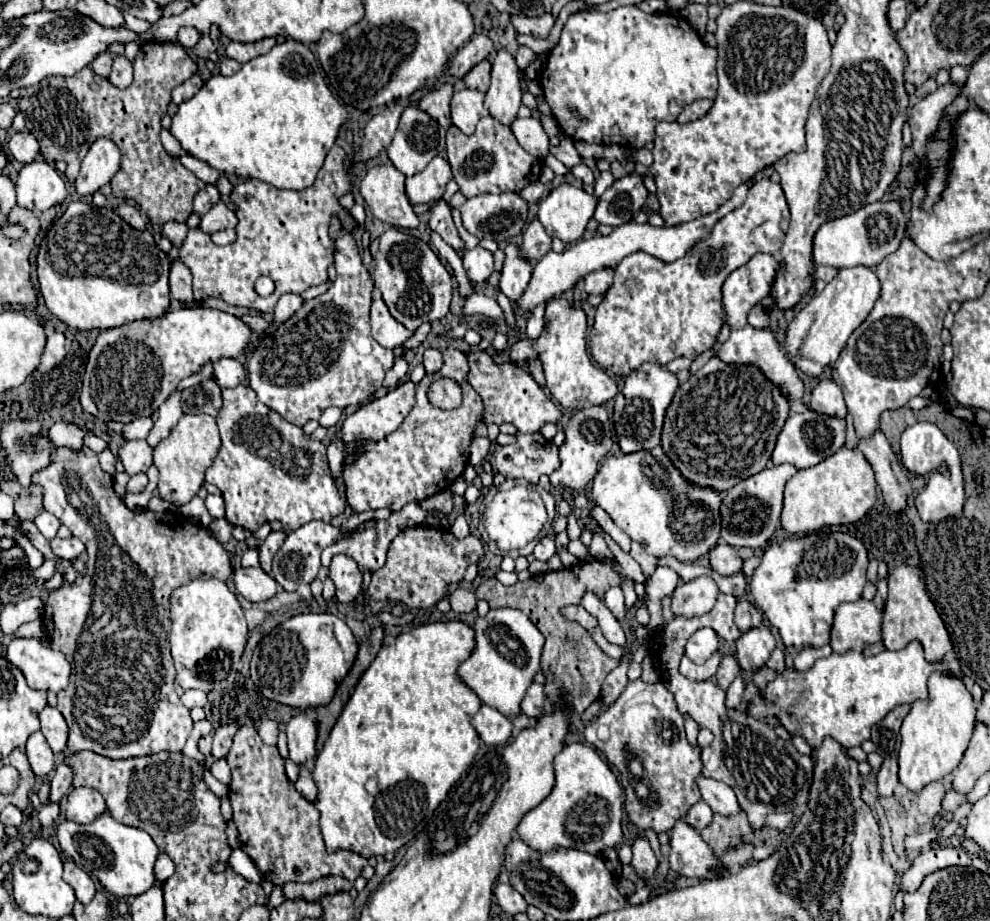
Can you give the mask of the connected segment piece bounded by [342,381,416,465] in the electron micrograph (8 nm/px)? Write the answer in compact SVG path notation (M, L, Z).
M406 381L406 383L400 383L396 389L390 389L384 397L374 399L370 403L362 405L356 413L348 415L342 425L344 463L346 465L356 463L356 459L360 455L360 443L376 443L376 441L382 441L384 437L388 437L390 433L394 433L400 427L400 423L404 421L404 417L408 415L408 411L412 409L414 401L416 401L414 399L414 383Z

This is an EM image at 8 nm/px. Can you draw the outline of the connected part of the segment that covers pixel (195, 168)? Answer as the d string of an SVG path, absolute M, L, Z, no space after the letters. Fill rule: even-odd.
M184 155L182 157L182 163L198 177L198 179L202 179L204 183L216 183L216 179L218 179L218 171L216 169L212 169L208 163L204 163L204 161L200 161L200 159L196 159L196 157L192 157L192 155Z

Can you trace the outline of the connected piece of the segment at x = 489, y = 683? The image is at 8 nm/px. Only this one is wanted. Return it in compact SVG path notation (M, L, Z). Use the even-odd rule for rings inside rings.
M508 607L490 609L484 617L478 615L472 629L476 633L476 647L458 667L458 677L480 697L482 703L498 709L506 717L516 717L520 713L520 701L538 673L544 635L522 611Z

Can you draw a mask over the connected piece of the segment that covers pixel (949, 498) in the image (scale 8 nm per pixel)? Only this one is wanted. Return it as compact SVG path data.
M914 423L906 427L900 439L900 447L904 469L926 479L924 489L916 495L916 509L920 513L920 519L924 523L938 523L948 517L958 517L966 499L958 447L934 423Z

